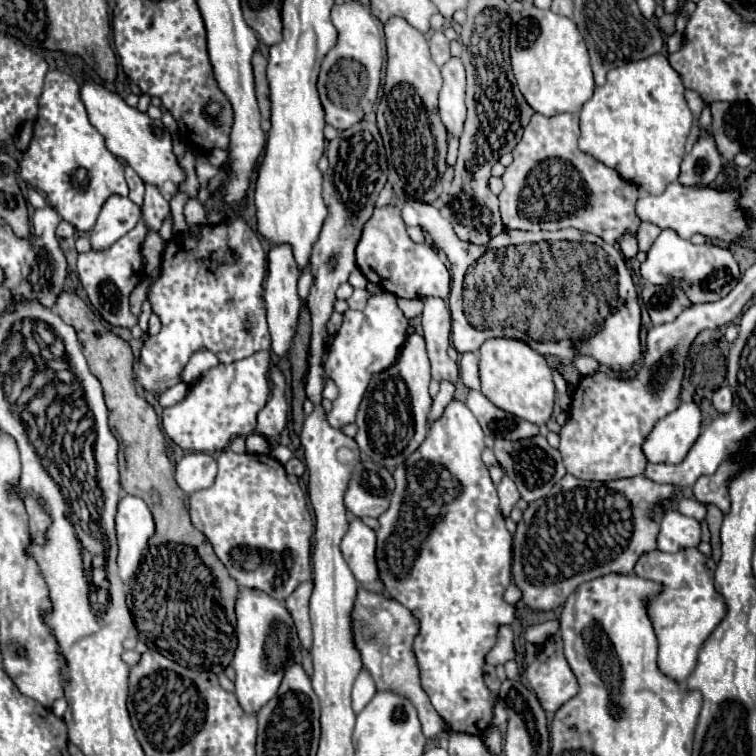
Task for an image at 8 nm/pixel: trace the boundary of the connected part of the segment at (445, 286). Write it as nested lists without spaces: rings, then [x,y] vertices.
[[[387,205],[383,209],[375,207],[375,213],[369,219],[367,227],[363,229],[357,247],[357,265],[371,283],[381,285],[385,291],[397,297],[405,297],[405,299],[449,297],[451,277],[445,263],[439,259],[437,251],[431,245],[417,245],[409,239],[397,205]]]

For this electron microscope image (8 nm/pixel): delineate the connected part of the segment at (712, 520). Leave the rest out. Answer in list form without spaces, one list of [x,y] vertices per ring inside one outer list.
[[[707,505],[707,525],[711,531],[711,547],[713,547],[713,559],[719,561],[721,557],[721,541],[719,541],[719,529],[723,523],[723,511],[717,505]]]

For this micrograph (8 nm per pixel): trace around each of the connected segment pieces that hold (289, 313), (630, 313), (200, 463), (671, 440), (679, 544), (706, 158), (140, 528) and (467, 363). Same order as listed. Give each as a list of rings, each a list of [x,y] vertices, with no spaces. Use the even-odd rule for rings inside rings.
[[[273,243],[267,253],[267,283],[265,283],[265,305],[267,305],[267,323],[271,331],[271,353],[275,357],[283,357],[289,351],[291,339],[295,335],[297,317],[299,317],[299,267],[293,257],[293,247],[289,243]]]
[[[574,228],[554,232],[554,238],[556,237],[556,240],[577,241],[581,239],[581,242],[587,242],[588,236],[590,243],[595,243],[603,247],[603,249],[613,257],[613,261],[615,261],[615,269],[617,269],[617,299],[615,299],[615,311],[613,311],[611,315],[607,315],[605,321],[603,321],[603,325],[601,325],[601,329],[587,339],[589,345],[587,345],[587,351],[585,351],[585,353],[591,355],[591,357],[595,357],[599,363],[605,363],[605,365],[611,367],[613,371],[625,371],[625,369],[629,369],[629,367],[639,359],[639,355],[641,355],[641,343],[639,343],[641,309],[639,309],[639,303],[637,303],[637,293],[635,293],[633,279],[631,279],[631,273],[629,273],[629,269],[627,269],[623,254],[615,245],[606,243],[600,237],[590,233],[582,234],[581,231]]]
[[[189,453],[177,463],[175,481],[187,493],[211,487],[217,475],[217,461],[207,453]]]
[[[681,403],[671,415],[663,417],[653,427],[651,435],[643,443],[645,457],[649,459],[649,463],[671,463],[671,465],[681,463],[699,435],[701,435],[701,409],[695,403]]]
[[[667,511],[661,521],[657,547],[667,553],[679,549],[697,547],[701,543],[701,525],[693,517],[685,517],[679,511]]]
[[[709,107],[703,109],[699,117],[701,137],[693,145],[691,153],[683,157],[679,181],[687,187],[711,185],[723,169],[723,157],[719,155],[715,141],[711,137],[711,113]]]
[[[125,495],[119,501],[117,509],[117,543],[119,543],[119,577],[125,585],[133,579],[143,551],[147,549],[147,541],[155,533],[155,521],[149,511],[149,507],[143,503],[143,499]]]
[[[463,353],[459,359],[459,375],[463,379],[463,383],[469,389],[479,389],[481,381],[479,381],[479,355],[477,353]]]

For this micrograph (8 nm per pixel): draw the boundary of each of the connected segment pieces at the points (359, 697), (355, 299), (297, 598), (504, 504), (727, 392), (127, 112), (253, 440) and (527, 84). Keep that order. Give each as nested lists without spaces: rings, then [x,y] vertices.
[[[361,669],[353,685],[353,711],[359,713],[371,701],[371,695],[375,695],[375,691],[377,689],[375,689],[375,681],[371,673],[367,669]]]
[[[355,289],[353,295],[347,299],[347,303],[349,303],[351,309],[363,309],[367,299],[369,299],[369,293],[365,289]]]
[[[311,581],[301,583],[293,591],[289,601],[285,601],[285,607],[289,609],[289,613],[293,617],[297,635],[299,635],[301,645],[305,649],[311,647],[311,623],[309,623],[309,597],[311,597],[311,591],[313,591],[313,583]]]
[[[505,475],[505,477],[499,481],[497,491],[499,491],[499,499],[501,499],[501,511],[503,511],[503,515],[509,515],[511,507],[519,501],[519,493],[517,493],[515,483]]]
[[[719,387],[713,395],[713,407],[719,413],[727,413],[731,409],[731,401],[733,401],[733,393],[729,387]]]
[[[87,81],[85,87],[81,87],[81,99],[87,107],[91,123],[99,129],[105,141],[109,139],[109,151],[115,157],[125,159],[137,171],[143,183],[157,187],[165,199],[171,199],[179,191],[179,185],[185,181],[185,171],[173,153],[173,141],[163,121],[151,121],[147,113],[139,113],[137,109],[129,107],[117,93],[111,93],[101,85],[93,85],[93,81]]]
[[[251,433],[247,437],[247,451],[255,453],[255,455],[267,455],[267,453],[271,453],[271,445],[269,445],[269,441],[263,435]]]
[[[537,7],[513,13],[511,21],[511,67],[533,111],[543,115],[581,111],[583,103],[593,95],[595,83],[589,53],[577,25],[569,17]]]

